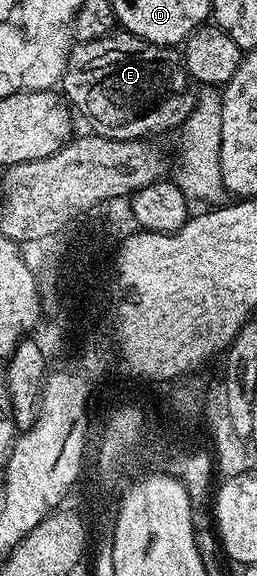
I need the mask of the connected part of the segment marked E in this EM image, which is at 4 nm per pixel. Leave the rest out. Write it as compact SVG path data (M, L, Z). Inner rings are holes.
M125 29L115 30L103 39L71 46L66 61L66 72L60 80L61 94L75 112L83 111L92 122L99 123L102 126L99 128L111 139L135 141L143 140L146 131L154 131L157 127L166 131L169 127L177 128L185 123L196 102L192 91L190 95L190 86L192 80L187 75L185 62L177 50L157 47L155 43L131 35Z

